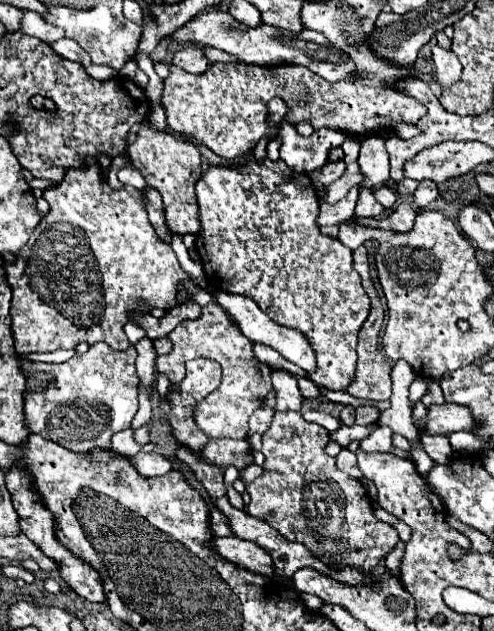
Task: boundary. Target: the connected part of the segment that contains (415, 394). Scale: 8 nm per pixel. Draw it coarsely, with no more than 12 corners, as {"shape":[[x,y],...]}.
{"shape":[[416,378],[410,384],[410,402],[426,394],[426,382]]}

